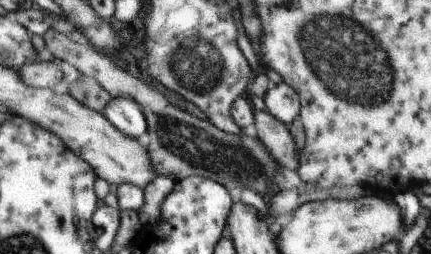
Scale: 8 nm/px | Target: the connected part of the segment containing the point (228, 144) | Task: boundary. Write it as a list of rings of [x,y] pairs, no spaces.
[[[52,27],[42,37],[48,57],[68,62],[81,73],[83,78],[97,82],[110,97],[127,96],[141,108],[147,126],[147,140],[149,140],[146,150],[155,177],[167,176],[174,181],[182,180],[187,176],[209,178],[220,183],[227,190],[249,188],[258,193],[256,201],[265,192],[277,166],[273,164],[269,153],[265,152],[265,148],[257,138],[245,134],[243,136],[225,134],[211,122],[187,114],[170,104],[155,88],[133,78],[131,74],[127,74],[125,67],[118,68],[112,59],[101,52],[96,52],[83,41],[73,42],[67,34],[61,34]]]

